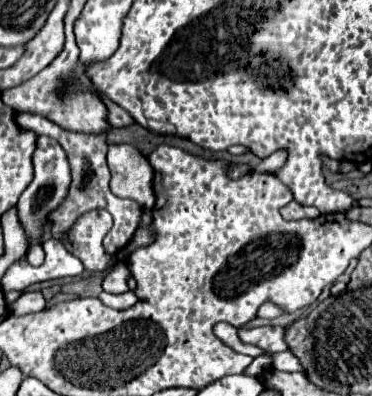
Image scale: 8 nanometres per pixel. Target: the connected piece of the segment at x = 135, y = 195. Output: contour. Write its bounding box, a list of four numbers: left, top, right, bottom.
[108,145,154,211]

